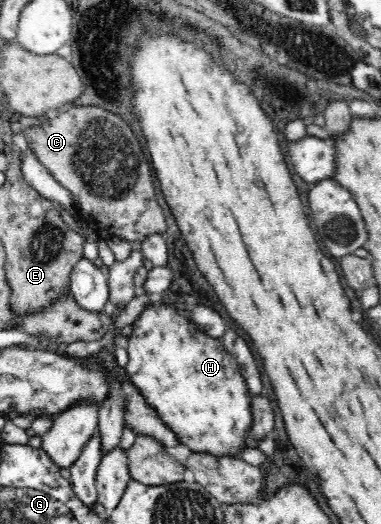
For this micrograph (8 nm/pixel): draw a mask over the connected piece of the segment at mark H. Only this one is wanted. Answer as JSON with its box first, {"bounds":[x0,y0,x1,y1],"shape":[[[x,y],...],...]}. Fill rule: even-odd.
{"bounds":[126,302,252,456],"shape":[[[149,302],[132,323],[127,342],[126,373],[133,385],[153,409],[161,421],[171,427],[181,444],[188,445],[195,452],[232,456],[233,451],[243,451],[244,433],[252,418],[247,386],[243,383],[241,370],[236,359],[225,349],[221,340],[211,338],[190,317],[189,311],[181,310],[173,303]]]}

